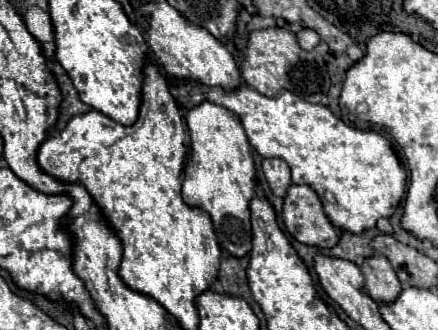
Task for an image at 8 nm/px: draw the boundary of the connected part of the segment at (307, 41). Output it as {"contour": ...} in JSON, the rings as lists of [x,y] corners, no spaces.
{"contour":[[[303,28],[303,30],[299,32],[299,44],[301,44],[305,50],[311,50],[311,48],[315,48],[315,46],[319,44],[319,36],[317,36],[313,30]]]}

